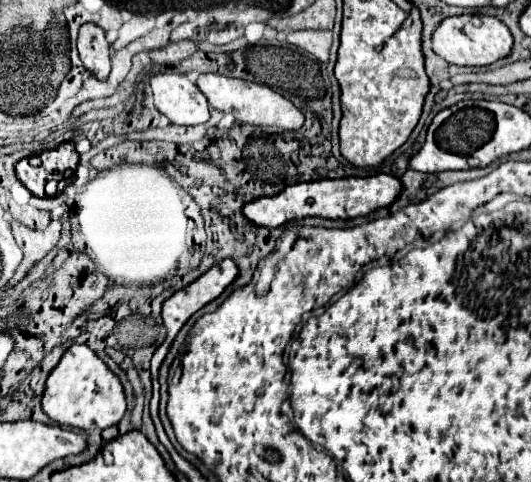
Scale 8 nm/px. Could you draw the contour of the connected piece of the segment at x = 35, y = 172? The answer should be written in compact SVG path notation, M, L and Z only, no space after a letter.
M22 159L18 165L16 165L16 175L18 179L36 195L36 197L46 197L44 195L44 185L48 183L50 175L48 171L40 165L40 167L32 167L28 163L28 159Z

